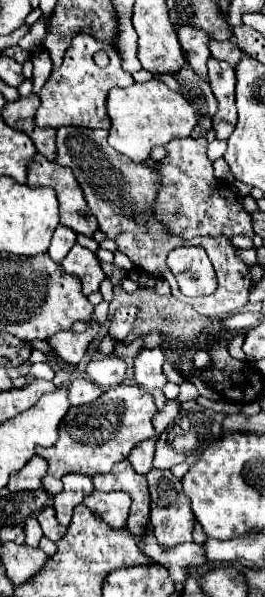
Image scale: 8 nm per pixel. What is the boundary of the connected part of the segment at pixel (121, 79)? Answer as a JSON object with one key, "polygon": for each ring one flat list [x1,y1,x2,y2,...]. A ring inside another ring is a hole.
{"polygon":[[79,33,77,37,73,37,71,47,65,51,65,59,63,65,51,73,49,81,43,85,39,99,41,105,37,109,35,115,35,123,39,127,91,127,91,129,109,129,111,127,111,119,107,115,107,93,111,87,129,87,133,85,133,77,129,73,125,73,121,69,121,55,117,49,105,45,105,43,97,43,93,37],[97,51,105,51,109,55,109,65,105,69,97,67,93,61,93,55]]}

